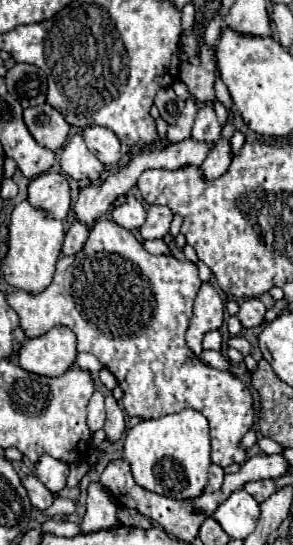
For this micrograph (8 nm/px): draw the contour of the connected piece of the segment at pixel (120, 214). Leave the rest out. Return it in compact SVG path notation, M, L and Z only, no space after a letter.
M128 196L124 206L114 208L112 220L126 230L138 230L146 222L146 210L134 196Z

